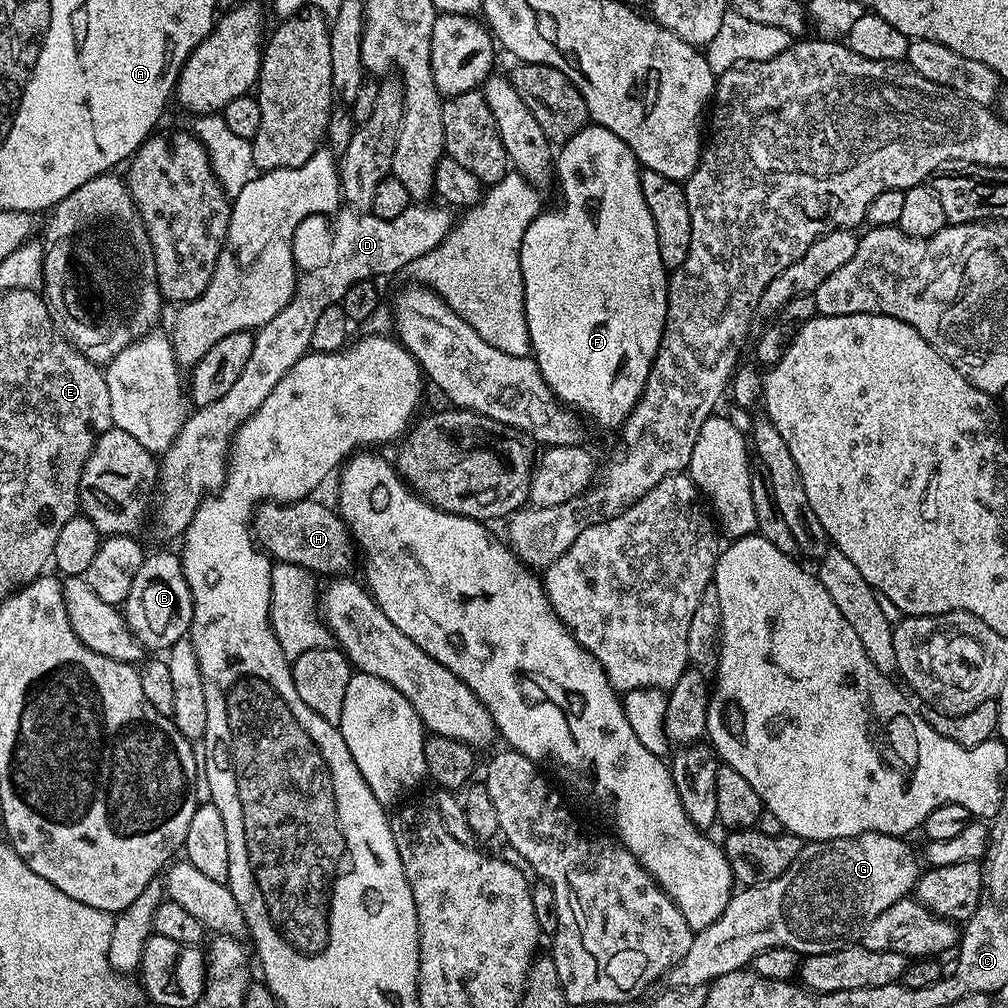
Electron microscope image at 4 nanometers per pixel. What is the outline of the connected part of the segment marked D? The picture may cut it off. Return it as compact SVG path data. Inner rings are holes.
M413 206L402 210L402 214L398 214L398 218L378 218L371 214L361 214L356 210L344 210L335 217L336 221L332 224L332 233L328 236L328 216L311 216L306 218L298 226L298 230L294 230L294 238L292 239L292 249L294 250L294 260L297 269L300 273L296 282L296 289L292 297L286 302L286 306L282 306L282 310L278 310L278 314L274 314L274 318L270 318L270 322L266 322L255 333L256 341L254 342L254 350L250 350L250 359L246 361L246 370L242 370L242 375L239 376L238 382L234 382L234 386L230 386L230 391L227 394L222 394L222 398L218 398L218 402L210 402L210 406L196 408L195 411L185 419L184 424L180 427L180 433L176 436L174 442L165 452L159 457L158 460L158 499L154 504L154 512L156 508L156 532L164 540L172 540L175 538L183 537L184 531L188 529L188 523L196 516L198 506L204 500L204 497L209 494L219 492L220 487L224 485L224 480L228 477L228 454L232 446L232 438L235 436L236 431L241 428L246 422L246 418L250 418L250 414L254 414L254 410L258 410L258 406L262 406L262 402L266 402L266 398L270 395L270 390L274 390L274 386L278 386L278 382L282 382L282 378L294 366L294 362L298 362L302 357L307 356L311 346L312 339L314 338L314 326L318 322L318 317L322 314L322 310L326 310L326 306L334 306L340 304L344 299L346 290L350 290L350 286L354 286L363 280L372 280L376 276L392 276L395 272L403 273L408 265L414 262L414 258L422 258L422 254L426 254L430 250L434 250L434 246L439 244L447 238L448 233L454 227L454 217L448 212L449 209L444 206L440 208L424 208L428 206Z

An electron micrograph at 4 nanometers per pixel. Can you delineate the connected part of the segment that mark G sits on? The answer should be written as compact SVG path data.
M863 832L850 838L805 843L798 858L794 858L788 869L778 874L778 878L765 884L741 887L729 900L726 910L722 910L719 918L693 935L690 950L686 950L682 962L678 962L667 972L667 987L709 985L722 974L748 968L752 957L771 948L793 948L801 957L805 957L849 947L855 941L852 939L855 936L857 939L864 927L874 922L874 918L878 918L878 914L882 914L886 906L894 906L894 902L905 899L915 889L922 868L918 863L917 853L916 856L912 853L908 842L907 839L890 834Z

